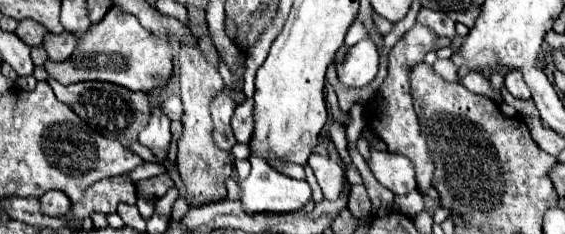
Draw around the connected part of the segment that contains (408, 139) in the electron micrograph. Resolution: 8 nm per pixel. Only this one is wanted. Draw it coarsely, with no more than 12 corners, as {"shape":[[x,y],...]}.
{"shape":[[416,23],[390,51],[366,125],[416,167],[420,193],[434,161],[412,105],[410,73],[438,35]]}

